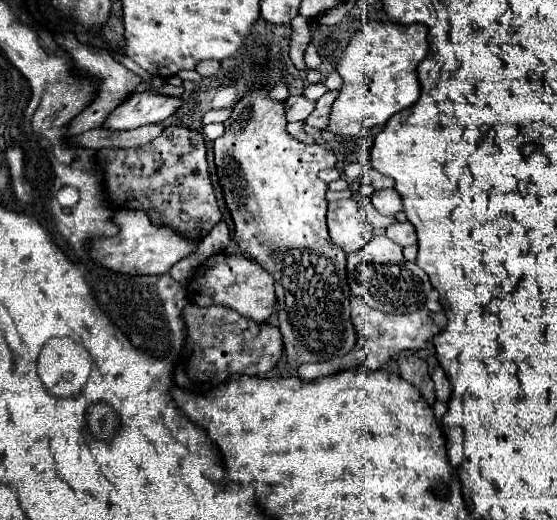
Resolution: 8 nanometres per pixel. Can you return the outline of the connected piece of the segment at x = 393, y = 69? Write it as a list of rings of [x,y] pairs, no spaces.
[[[370,22],[362,30],[358,30],[352,40],[348,42],[344,56],[340,58],[336,70],[342,76],[344,84],[340,88],[340,96],[332,106],[330,126],[326,128],[332,134],[346,134],[356,136],[360,130],[368,130],[374,126],[384,126],[396,112],[410,108],[420,96],[420,82],[418,82],[418,64],[424,60],[428,52],[428,28],[424,24],[396,24],[396,22]]]

